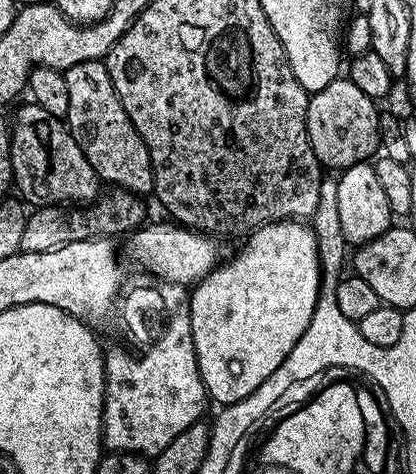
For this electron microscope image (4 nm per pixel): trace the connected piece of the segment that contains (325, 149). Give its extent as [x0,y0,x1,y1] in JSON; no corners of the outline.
[307,77,380,169]

